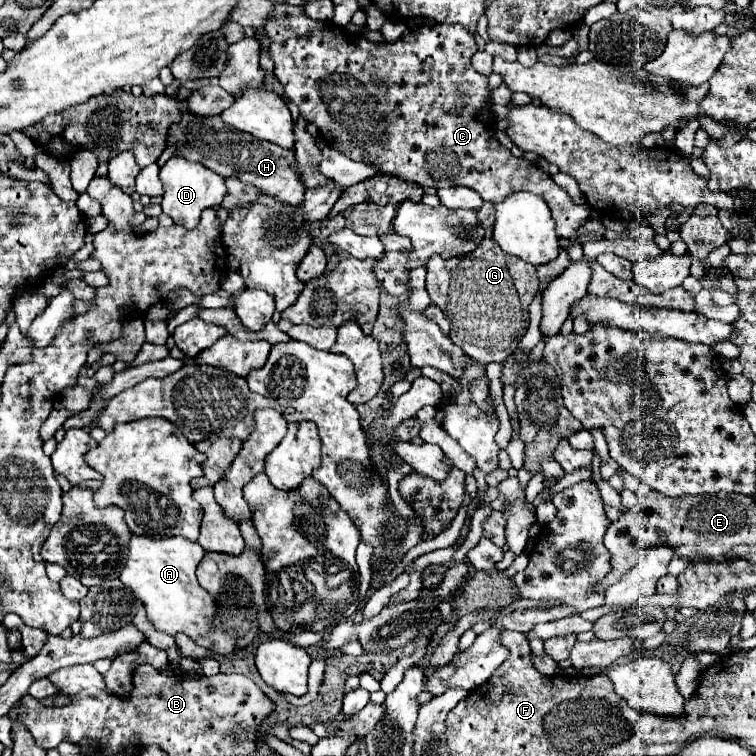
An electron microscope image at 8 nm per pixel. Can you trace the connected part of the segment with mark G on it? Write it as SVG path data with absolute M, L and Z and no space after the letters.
M484 240L478 250L468 254L468 268L458 266L458 258L430 258L426 266L426 288L430 300L448 318L452 342L458 344L470 358L482 364L504 362L528 330L528 306L538 292L536 268L502 252L494 240Z

